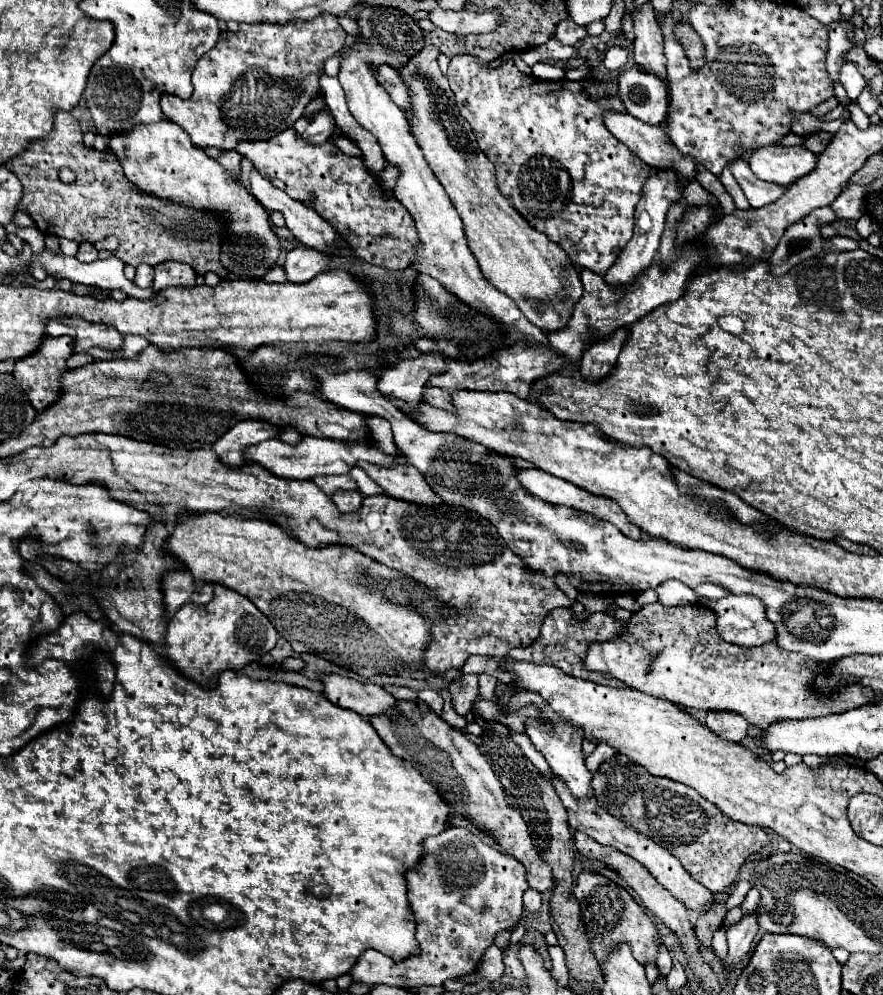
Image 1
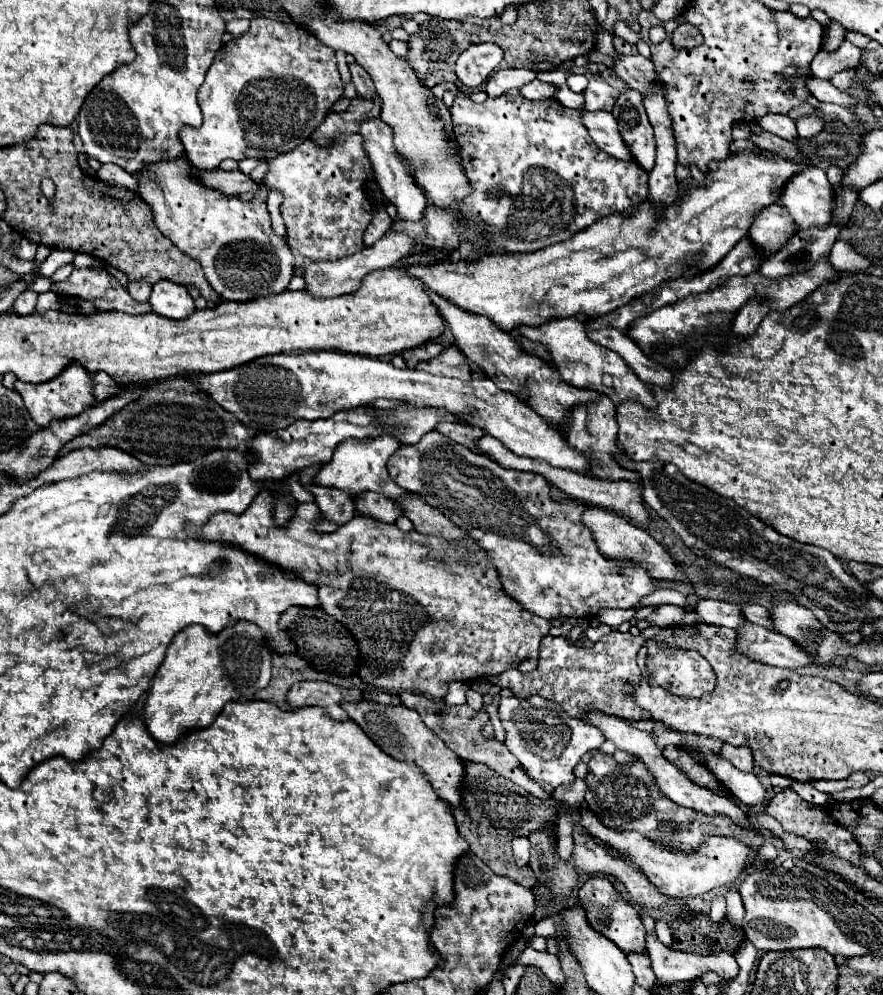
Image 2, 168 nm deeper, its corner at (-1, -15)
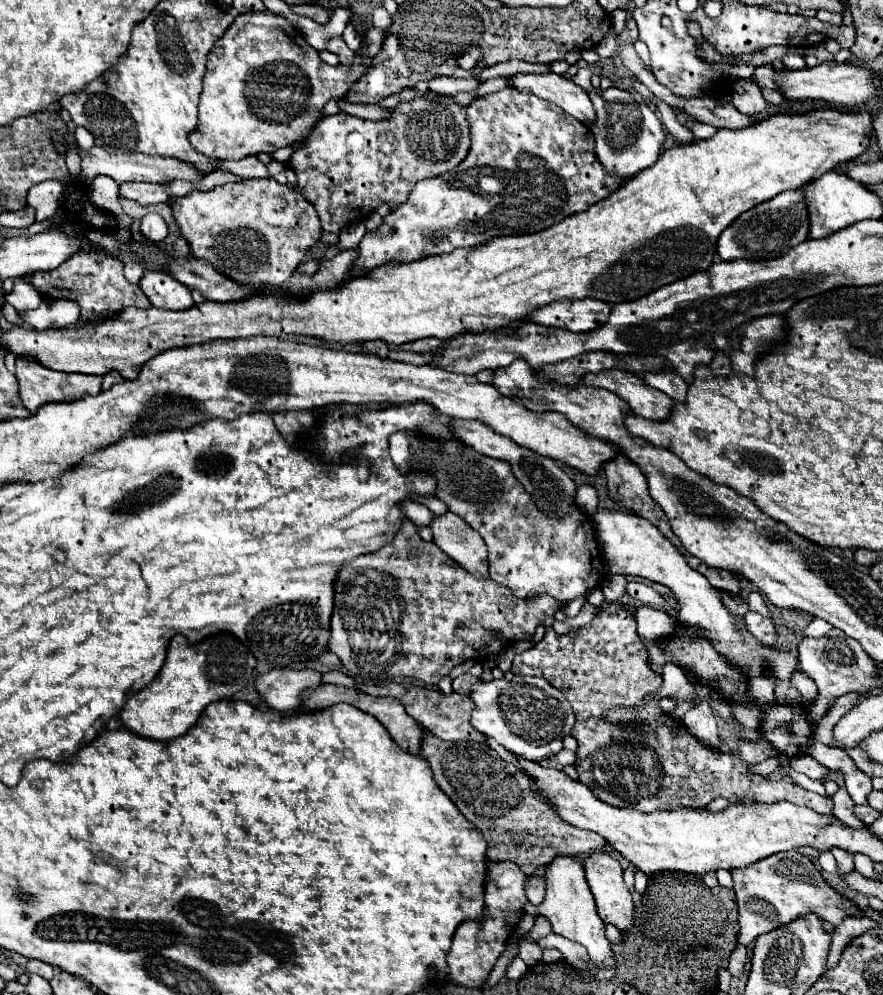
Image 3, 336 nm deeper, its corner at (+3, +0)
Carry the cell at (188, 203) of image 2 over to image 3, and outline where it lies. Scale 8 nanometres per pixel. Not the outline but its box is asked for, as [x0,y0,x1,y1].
[170,177,320,287]

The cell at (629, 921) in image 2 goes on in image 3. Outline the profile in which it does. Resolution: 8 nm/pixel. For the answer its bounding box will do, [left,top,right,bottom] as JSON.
[584,851,634,931]

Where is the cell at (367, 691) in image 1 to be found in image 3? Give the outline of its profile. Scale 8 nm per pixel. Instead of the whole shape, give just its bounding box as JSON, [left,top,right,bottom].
[256,669,322,713]

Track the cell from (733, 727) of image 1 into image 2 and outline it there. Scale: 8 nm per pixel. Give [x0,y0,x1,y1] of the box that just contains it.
[720,744,754,772]

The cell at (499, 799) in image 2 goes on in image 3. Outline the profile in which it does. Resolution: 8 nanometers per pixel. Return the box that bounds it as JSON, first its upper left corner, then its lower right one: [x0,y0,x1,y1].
[422,733,608,875]

